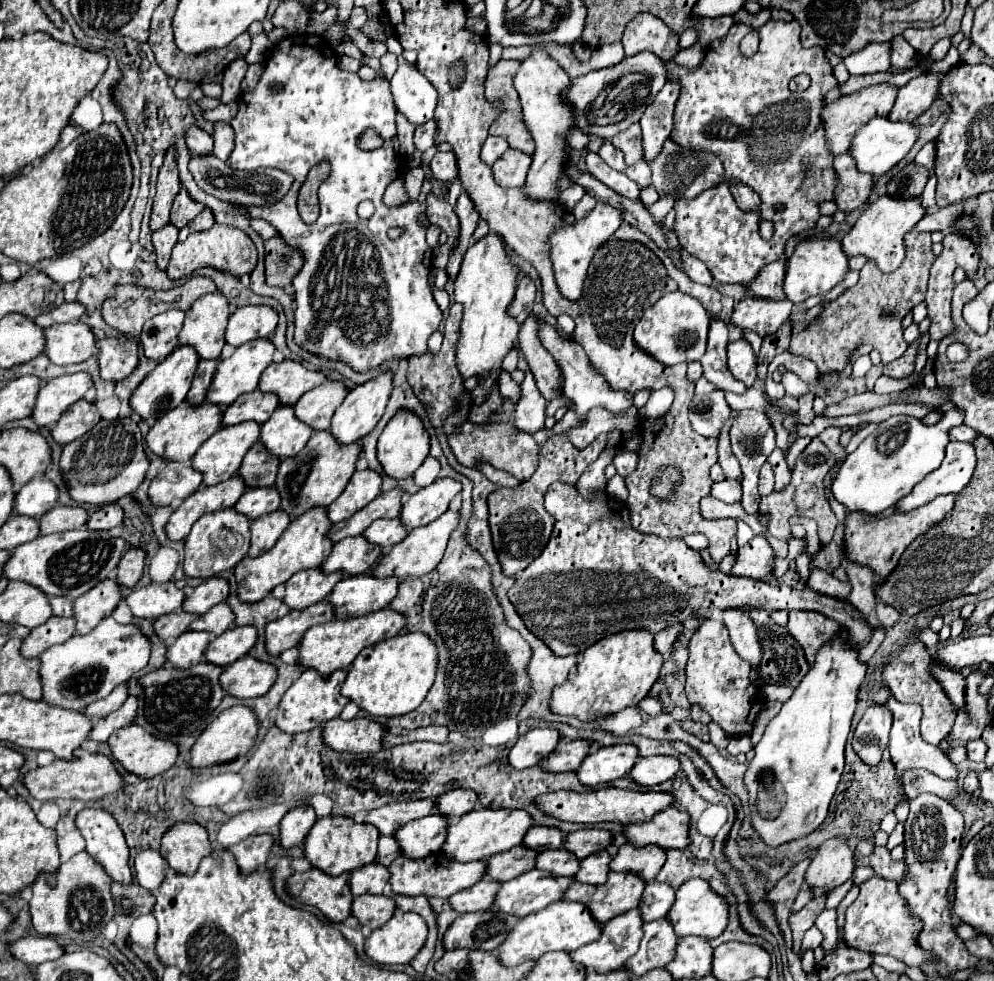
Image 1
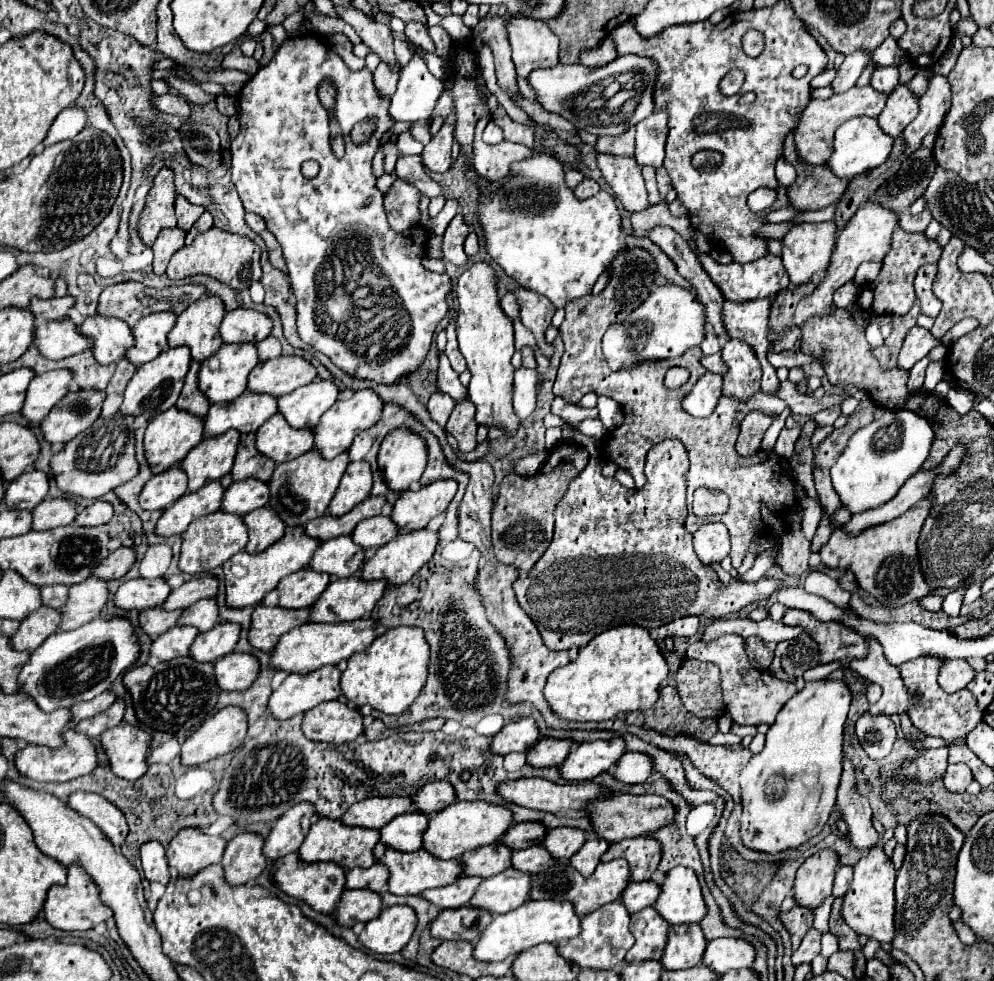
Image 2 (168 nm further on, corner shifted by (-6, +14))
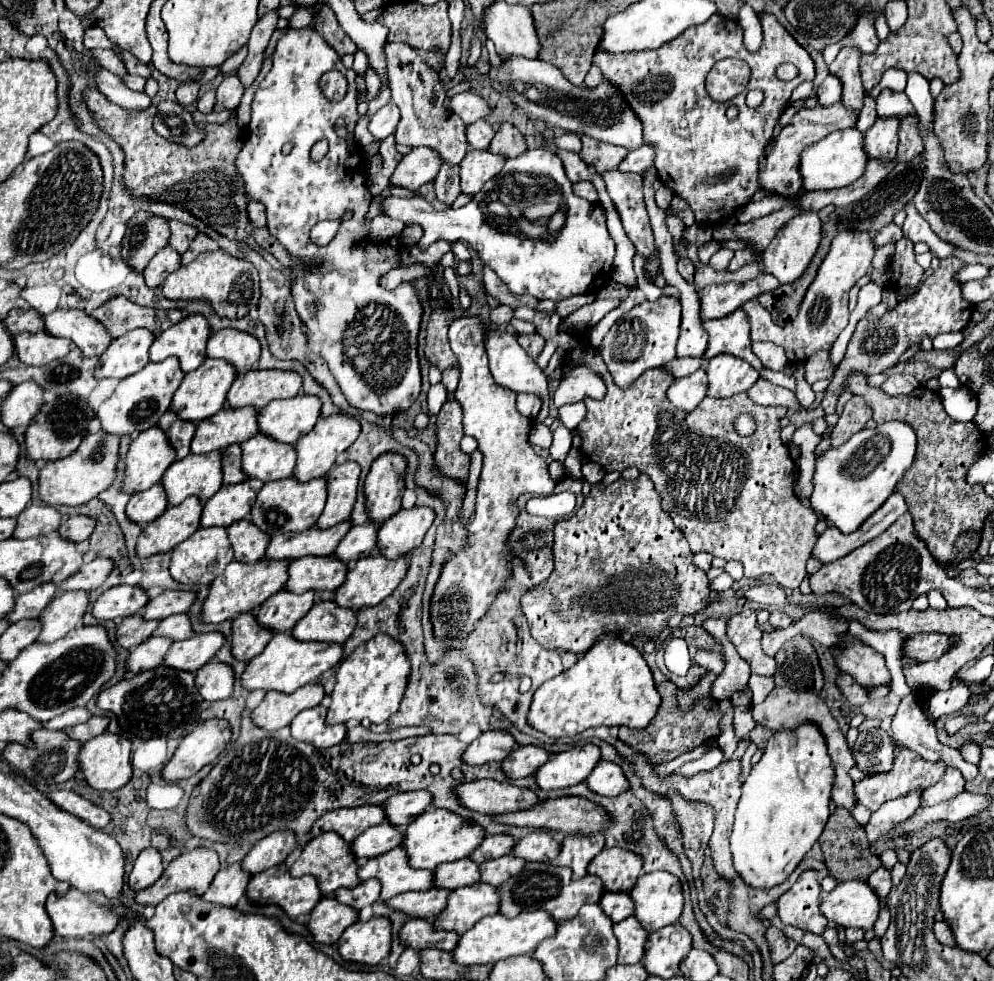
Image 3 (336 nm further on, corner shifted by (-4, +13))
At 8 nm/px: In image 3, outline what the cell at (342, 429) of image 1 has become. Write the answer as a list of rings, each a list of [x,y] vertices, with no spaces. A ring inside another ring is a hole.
[[[336,413],[336,415],[320,417],[318,423],[314,425],[314,429],[296,443],[298,461],[296,461],[294,477],[298,481],[310,481],[310,479],[326,475],[330,471],[330,467],[334,465],[336,457],[342,451],[346,451],[358,439],[358,433],[360,433],[360,423],[354,417],[346,415],[346,413]]]

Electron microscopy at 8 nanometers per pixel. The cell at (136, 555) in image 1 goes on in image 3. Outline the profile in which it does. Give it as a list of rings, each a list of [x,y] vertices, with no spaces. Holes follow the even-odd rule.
[[[96,557],[94,561],[82,565],[82,569],[78,573],[74,573],[70,579],[66,579],[62,583],[62,591],[76,591],[76,589],[82,589],[82,591],[92,591],[92,589],[98,589],[106,579],[108,575],[112,573],[114,569],[114,561],[110,561],[110,557]]]

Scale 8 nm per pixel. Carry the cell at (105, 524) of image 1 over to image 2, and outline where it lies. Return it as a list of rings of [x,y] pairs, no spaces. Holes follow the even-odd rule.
[[[96,500],[92,506],[84,508],[78,516],[76,516],[76,524],[80,526],[102,526],[108,524],[108,520],[112,518],[112,506],[108,502]]]

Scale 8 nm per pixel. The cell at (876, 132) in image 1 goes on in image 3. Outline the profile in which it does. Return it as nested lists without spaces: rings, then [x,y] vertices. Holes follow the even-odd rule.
[[[850,127],[850,129],[834,131],[822,141],[804,149],[800,157],[800,173],[804,179],[802,187],[806,191],[834,189],[834,187],[846,187],[854,183],[858,177],[862,177],[862,173],[866,171],[866,163],[868,163],[866,151],[862,149],[862,141],[864,141],[864,133],[860,133],[856,127]]]

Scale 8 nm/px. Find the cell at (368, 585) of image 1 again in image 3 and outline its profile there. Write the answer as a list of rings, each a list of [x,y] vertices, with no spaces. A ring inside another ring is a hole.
[[[318,601],[298,625],[292,635],[300,641],[334,641],[344,643],[358,621],[356,609],[342,609],[336,601]]]

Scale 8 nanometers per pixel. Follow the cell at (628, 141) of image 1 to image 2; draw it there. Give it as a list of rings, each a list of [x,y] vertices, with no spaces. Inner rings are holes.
[[[634,128],[620,136],[600,136],[594,152],[602,154],[614,154],[614,156],[632,156],[634,152]]]

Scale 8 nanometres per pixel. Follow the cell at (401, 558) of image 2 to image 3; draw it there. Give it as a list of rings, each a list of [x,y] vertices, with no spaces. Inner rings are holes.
[[[382,553],[358,559],[354,569],[348,571],[346,581],[342,583],[342,587],[338,587],[334,601],[338,605],[342,605],[342,607],[352,607],[352,609],[378,605],[382,599],[386,599],[402,583],[402,577],[406,577],[408,563],[410,563],[410,555],[408,553],[406,553],[406,557],[398,557],[398,561],[386,559],[386,557],[382,557]]]

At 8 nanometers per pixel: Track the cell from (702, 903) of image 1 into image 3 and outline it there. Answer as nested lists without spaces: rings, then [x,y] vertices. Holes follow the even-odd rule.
[[[668,871],[644,873],[630,895],[636,903],[634,915],[650,933],[676,923],[684,909],[682,883]]]

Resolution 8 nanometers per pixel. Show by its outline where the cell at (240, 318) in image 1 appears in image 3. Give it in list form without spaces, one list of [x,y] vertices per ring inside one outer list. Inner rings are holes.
[[[234,327],[220,329],[208,339],[206,355],[226,359],[230,361],[230,365],[236,367],[236,371],[242,371],[244,367],[254,365],[254,361],[258,361],[260,341],[248,331],[240,331]]]

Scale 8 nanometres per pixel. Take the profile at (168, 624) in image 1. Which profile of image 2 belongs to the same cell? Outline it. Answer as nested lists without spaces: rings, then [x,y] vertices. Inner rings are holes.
[[[150,608],[150,610],[142,610],[140,616],[138,616],[138,622],[140,622],[140,628],[154,638],[158,638],[160,634],[164,634],[168,628],[176,626],[176,620],[178,620],[178,614],[180,610],[164,610],[164,608]]]

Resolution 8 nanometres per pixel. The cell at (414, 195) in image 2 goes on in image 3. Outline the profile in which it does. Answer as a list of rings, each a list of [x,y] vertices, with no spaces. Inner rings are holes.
[[[378,215],[372,221],[372,237],[382,241],[382,239],[390,239],[390,237],[398,237],[404,231],[404,223],[398,219],[392,219],[388,215]]]

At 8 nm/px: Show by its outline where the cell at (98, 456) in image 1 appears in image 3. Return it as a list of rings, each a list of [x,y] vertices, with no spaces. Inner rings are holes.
[[[98,433],[86,435],[80,443],[80,447],[64,459],[48,461],[40,469],[40,497],[48,505],[84,505],[86,501],[98,497],[98,493],[106,491],[114,479],[116,479],[116,465],[118,465],[118,447],[120,437],[114,437],[112,433]],[[86,439],[86,441],[84,441]]]

